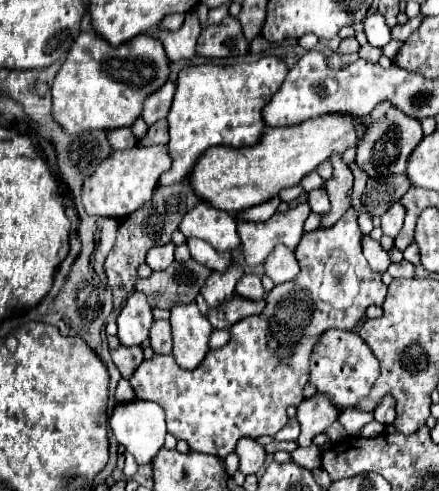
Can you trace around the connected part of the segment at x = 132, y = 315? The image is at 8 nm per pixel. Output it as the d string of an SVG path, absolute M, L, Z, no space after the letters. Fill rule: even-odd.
M133 292L133 296L127 300L121 314L117 316L119 326L117 338L121 340L123 346L141 346L147 340L151 324L153 324L151 306L147 304L141 292Z

